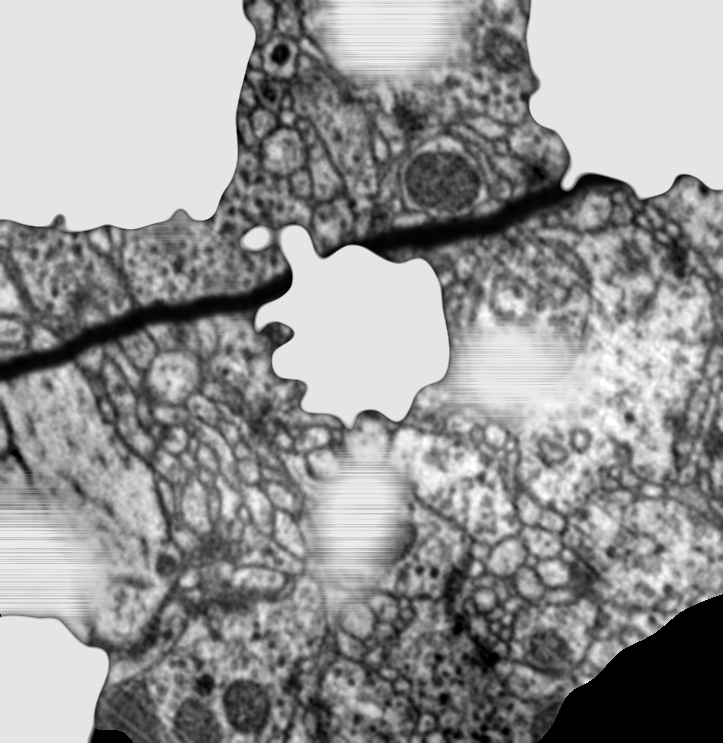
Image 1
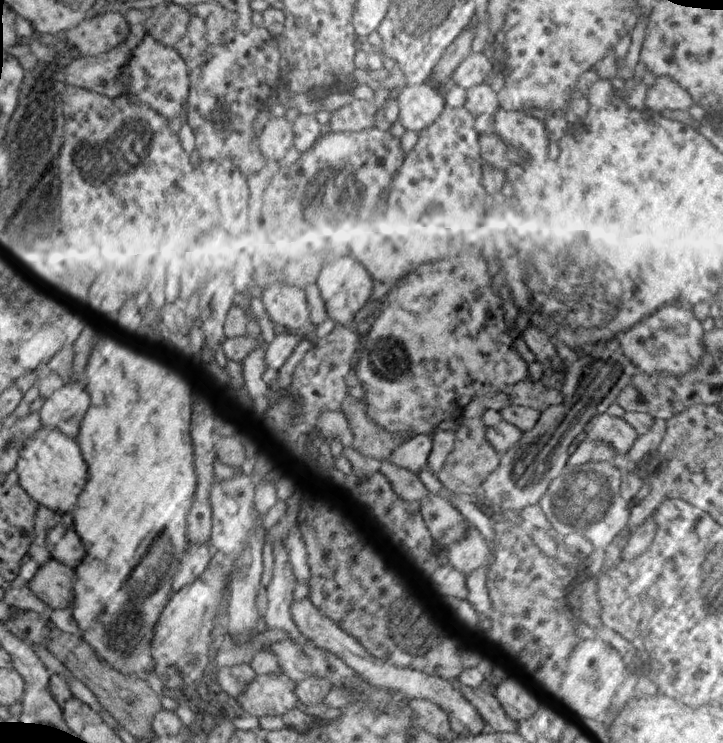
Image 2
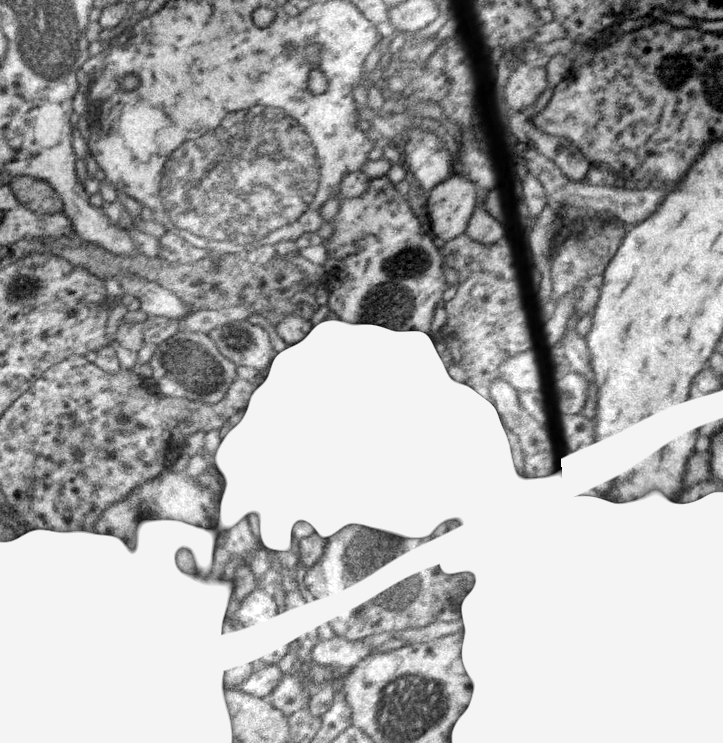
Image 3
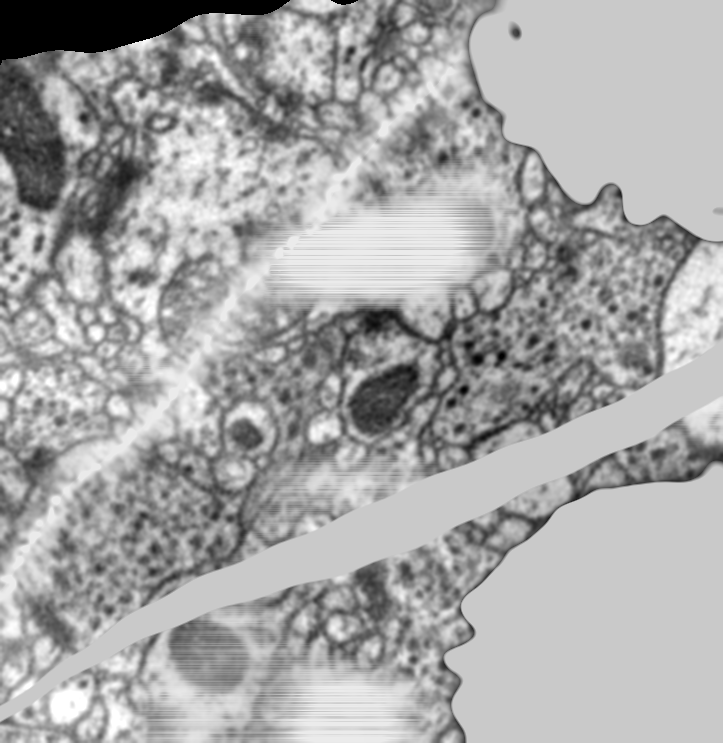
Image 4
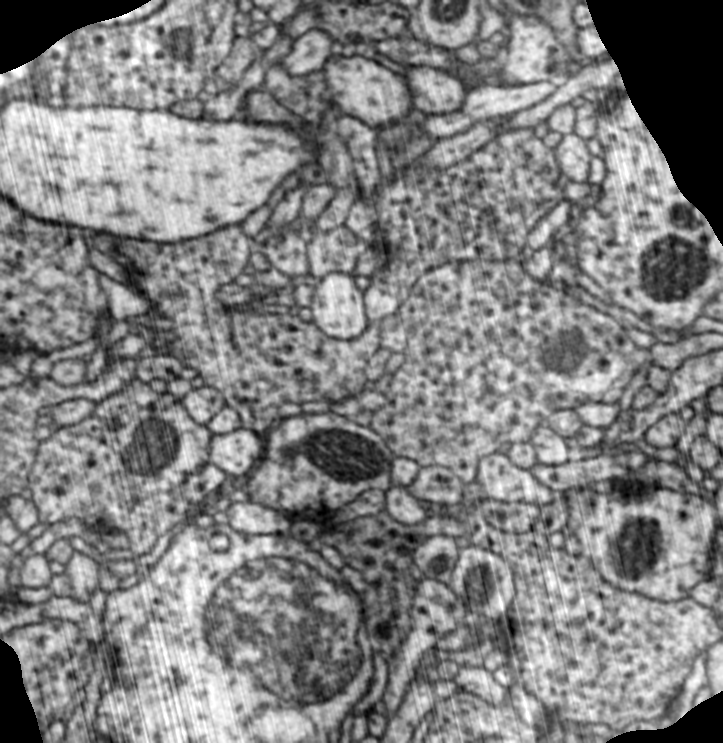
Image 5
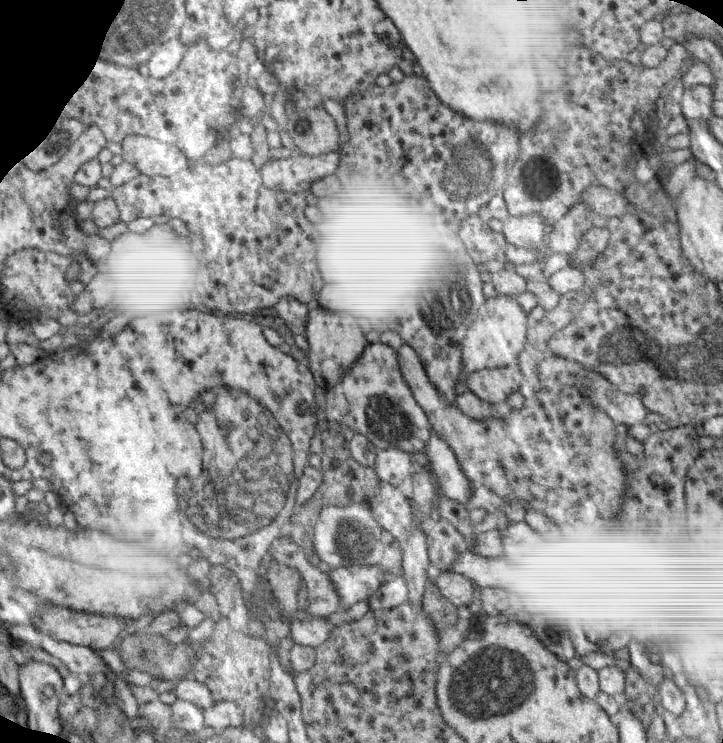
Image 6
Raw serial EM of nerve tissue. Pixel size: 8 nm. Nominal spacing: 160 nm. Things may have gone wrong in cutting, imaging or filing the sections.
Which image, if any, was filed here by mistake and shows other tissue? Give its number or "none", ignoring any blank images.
none

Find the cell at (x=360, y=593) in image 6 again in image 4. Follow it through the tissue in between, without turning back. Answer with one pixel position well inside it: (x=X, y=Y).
(x=200, y=418)

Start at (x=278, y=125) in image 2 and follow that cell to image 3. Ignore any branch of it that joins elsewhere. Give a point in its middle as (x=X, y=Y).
(x=528, y=83)

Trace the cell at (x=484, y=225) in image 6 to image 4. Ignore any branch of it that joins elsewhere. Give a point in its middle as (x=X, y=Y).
(x=572, y=385)

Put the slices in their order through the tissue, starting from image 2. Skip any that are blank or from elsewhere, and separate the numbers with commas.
2, 1, 3, 5, 4, 6

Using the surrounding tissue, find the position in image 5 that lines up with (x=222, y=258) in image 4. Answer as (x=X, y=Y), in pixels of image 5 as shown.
(x=258, y=650)

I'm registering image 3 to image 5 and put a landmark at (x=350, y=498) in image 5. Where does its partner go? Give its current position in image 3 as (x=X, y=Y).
(x=343, y=297)

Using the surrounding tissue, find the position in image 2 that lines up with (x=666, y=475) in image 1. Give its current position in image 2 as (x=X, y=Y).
(x=610, y=79)

